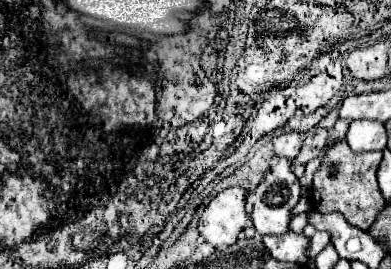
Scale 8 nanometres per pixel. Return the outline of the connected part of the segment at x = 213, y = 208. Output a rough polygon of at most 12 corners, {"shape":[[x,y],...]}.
{"shape":[[244,188],[218,192],[198,230],[212,246],[234,244],[246,224]]}

